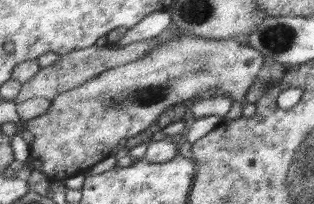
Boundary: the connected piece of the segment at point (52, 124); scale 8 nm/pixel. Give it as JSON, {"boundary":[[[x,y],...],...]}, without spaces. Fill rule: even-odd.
{"boundary":[[[180,32],[179,36],[147,52],[144,58],[101,72],[88,83],[51,99],[50,108],[42,116],[24,122],[25,130],[34,136],[28,145],[28,157],[24,163],[55,182],[83,173],[104,160],[120,140],[140,134],[175,104],[205,93],[208,88],[217,88],[220,93],[242,102],[260,75],[262,64],[264,58],[260,56],[259,49],[242,46],[241,39],[205,39]]]}

